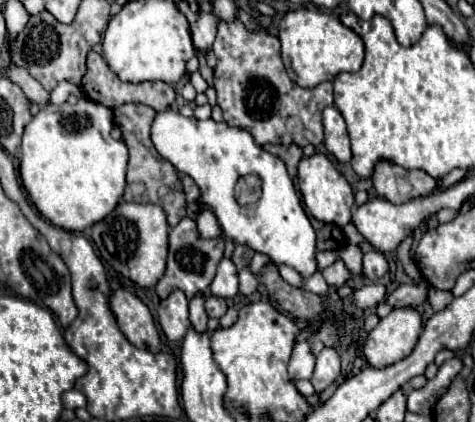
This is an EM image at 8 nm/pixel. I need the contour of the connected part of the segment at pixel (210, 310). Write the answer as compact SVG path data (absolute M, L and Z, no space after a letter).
M208 295L206 297L206 313L208 317L216 317L220 319L224 313L226 313L226 301L222 297L214 297L214 295Z

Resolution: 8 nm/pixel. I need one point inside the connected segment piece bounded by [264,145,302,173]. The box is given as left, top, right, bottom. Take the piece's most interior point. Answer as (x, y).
(292, 154)

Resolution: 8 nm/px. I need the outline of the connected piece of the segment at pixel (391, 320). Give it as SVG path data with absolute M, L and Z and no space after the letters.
M394 309L368 333L364 343L364 357L376 369L394 365L412 353L420 333L422 319L416 309Z

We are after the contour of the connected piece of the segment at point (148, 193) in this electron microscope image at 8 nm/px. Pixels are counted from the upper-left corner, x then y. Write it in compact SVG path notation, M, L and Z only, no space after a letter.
M124 103L122 107L114 109L114 123L122 131L122 139L130 151L124 199L130 203L158 203L160 207L164 207L164 211L168 215L168 225L176 227L180 223L180 219L186 217L184 191L182 191L182 183L176 175L176 169L156 153L156 149L150 141L150 127L152 127L154 117L156 117L156 111L148 105L140 105L140 103Z

